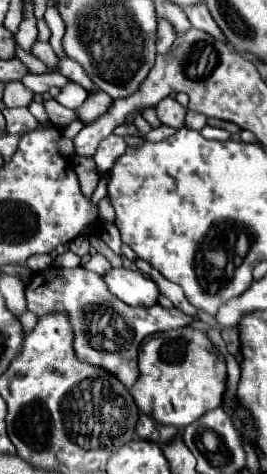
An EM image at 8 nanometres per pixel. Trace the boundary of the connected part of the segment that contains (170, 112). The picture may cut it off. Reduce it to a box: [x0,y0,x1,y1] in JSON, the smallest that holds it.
[156,98,186,128]

